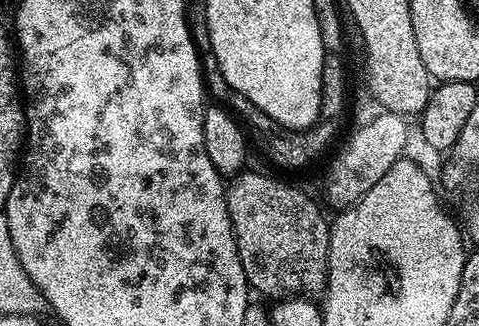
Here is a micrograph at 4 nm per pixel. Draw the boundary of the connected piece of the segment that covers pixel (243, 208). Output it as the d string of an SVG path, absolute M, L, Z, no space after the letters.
M242 170L232 176L225 200L227 213L231 217L233 236L237 242L239 261L250 288L261 295L270 295L276 301L282 297L317 297L324 292L329 276L329 229L330 220L325 220L321 207L305 191L280 183L269 175L257 171Z

